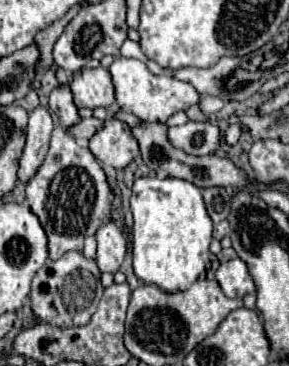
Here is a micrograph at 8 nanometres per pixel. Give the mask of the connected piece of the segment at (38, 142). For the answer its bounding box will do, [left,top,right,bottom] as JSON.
[19,106,53,182]

